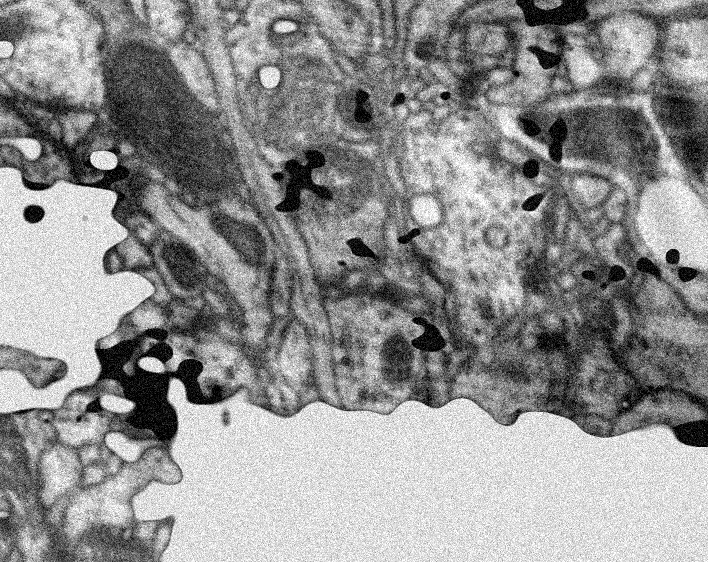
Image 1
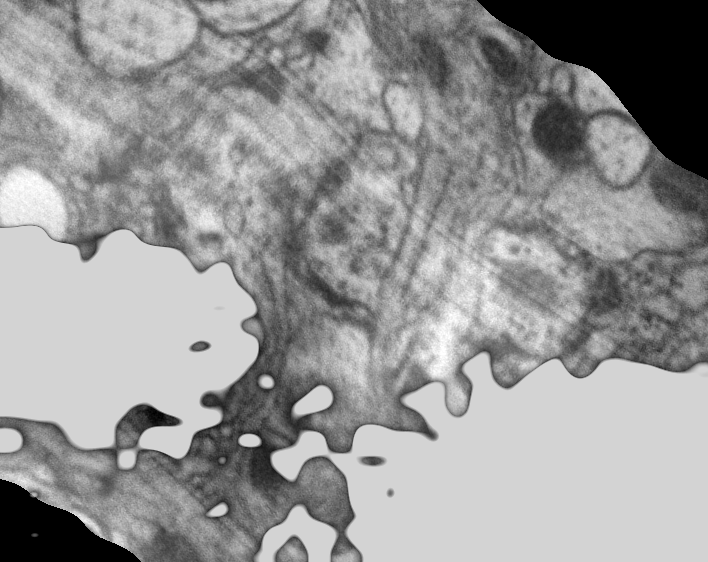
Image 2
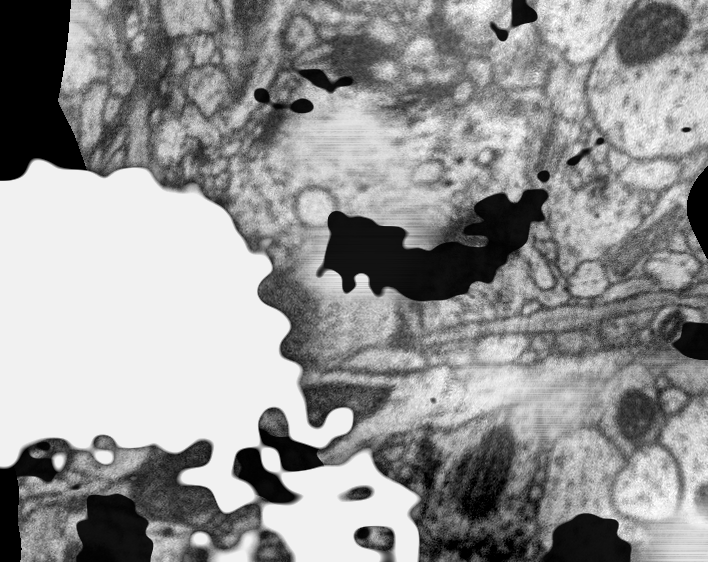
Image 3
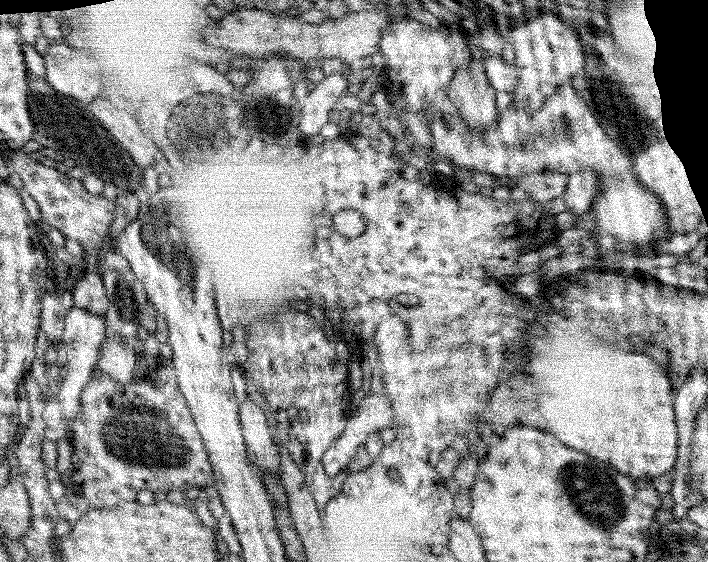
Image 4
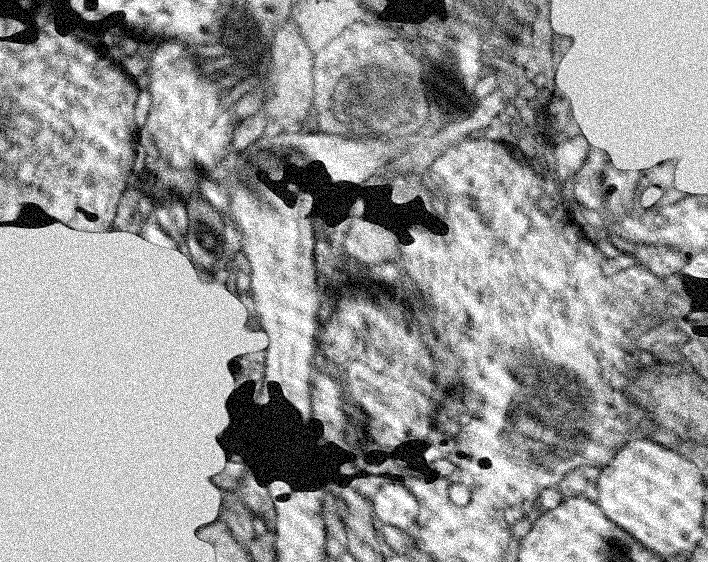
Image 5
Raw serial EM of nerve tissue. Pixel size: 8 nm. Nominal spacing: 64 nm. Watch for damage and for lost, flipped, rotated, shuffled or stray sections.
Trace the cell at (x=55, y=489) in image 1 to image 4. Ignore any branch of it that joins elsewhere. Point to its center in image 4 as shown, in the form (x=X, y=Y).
(x=13, y=514)

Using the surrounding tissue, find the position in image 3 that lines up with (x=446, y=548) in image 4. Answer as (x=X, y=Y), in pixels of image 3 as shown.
(x=657, y=194)

